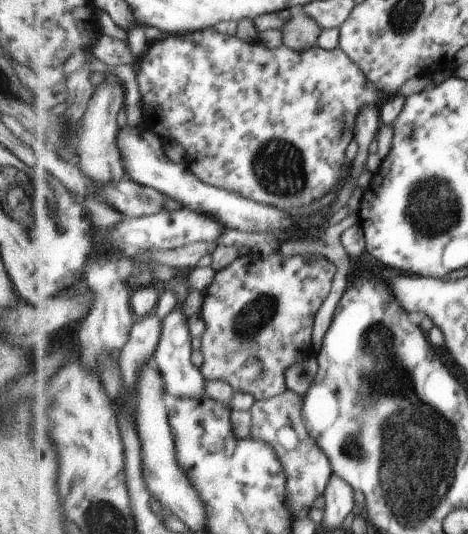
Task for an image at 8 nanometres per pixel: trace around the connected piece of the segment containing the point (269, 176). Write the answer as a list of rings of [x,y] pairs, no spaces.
[[[211,28],[179,35],[163,35],[159,41],[148,42],[146,51],[136,65],[135,75],[142,97],[143,127],[147,131],[157,133],[163,141],[178,142],[186,150],[187,167],[195,173],[196,177],[209,185],[229,189],[233,193],[241,193],[243,197],[249,197],[258,203],[273,205],[278,209],[309,205],[317,199],[323,199],[333,189],[341,187],[343,166],[352,170],[353,161],[346,163],[345,151],[349,143],[355,140],[355,125],[359,111],[369,103],[381,105],[386,100],[384,93],[371,83],[359,65],[356,65],[340,47],[325,50],[317,46],[299,53],[285,44],[279,48],[269,48],[261,45],[257,40],[243,41],[239,37],[223,35]]]

